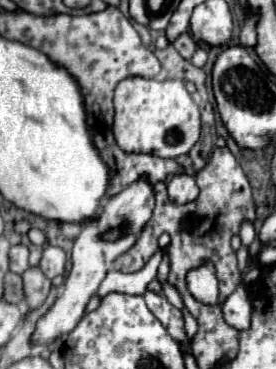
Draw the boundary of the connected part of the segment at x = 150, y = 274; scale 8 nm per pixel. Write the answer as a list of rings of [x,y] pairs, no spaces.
[[[159,249],[149,263],[137,271],[137,273],[119,273],[119,271],[109,271],[103,283],[97,289],[97,297],[103,297],[107,293],[119,291],[119,293],[129,293],[129,295],[143,295],[147,291],[147,285],[157,277],[157,267],[165,255],[165,249]]]

